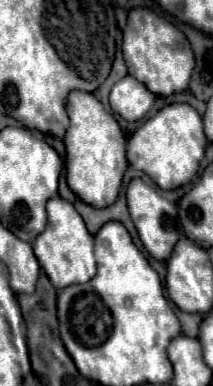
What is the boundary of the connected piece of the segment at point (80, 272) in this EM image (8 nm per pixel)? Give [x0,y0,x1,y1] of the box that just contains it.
[33,196,97,288]

